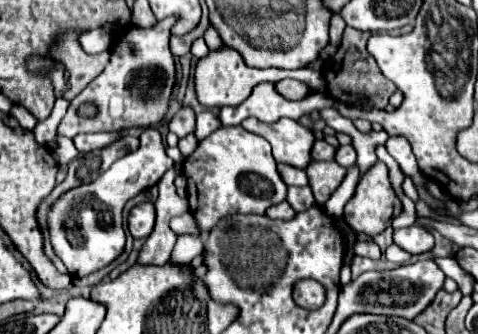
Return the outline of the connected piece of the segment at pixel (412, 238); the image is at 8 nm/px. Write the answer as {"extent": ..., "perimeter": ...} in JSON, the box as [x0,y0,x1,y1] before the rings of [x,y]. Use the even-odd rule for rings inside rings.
{"extent":[394,224,434,254],"perimeter":[[[414,224],[410,228],[396,230],[394,242],[410,254],[422,254],[422,252],[428,252],[428,250],[434,248],[434,236],[418,224]]]}

